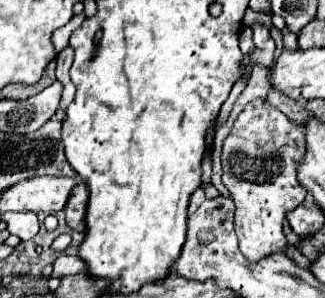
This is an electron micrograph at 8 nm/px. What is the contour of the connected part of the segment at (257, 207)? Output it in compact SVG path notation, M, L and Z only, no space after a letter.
M251 101L237 117L231 135L223 143L223 183L231 191L235 201L235 231L239 237L239 249L249 259L257 263L275 253L287 251L287 239L283 233L283 223L289 211L293 211L305 199L307 191L297 181L297 169L305 157L305 133L297 125L277 111L267 101Z

